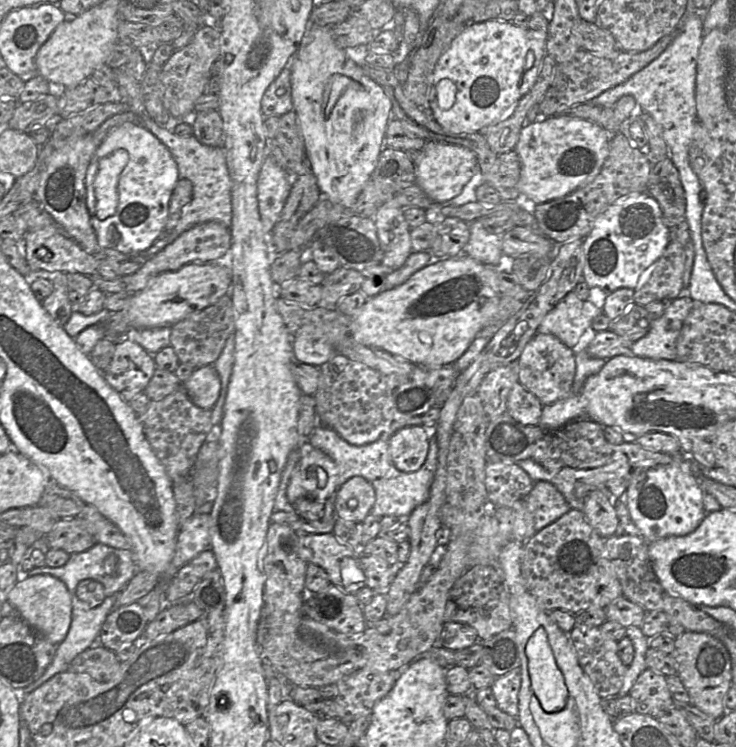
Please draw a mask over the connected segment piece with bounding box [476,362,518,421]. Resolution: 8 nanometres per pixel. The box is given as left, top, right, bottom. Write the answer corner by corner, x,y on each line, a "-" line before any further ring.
517,362
498,367
484,377
476,393
489,421
506,412
508,395
516,382

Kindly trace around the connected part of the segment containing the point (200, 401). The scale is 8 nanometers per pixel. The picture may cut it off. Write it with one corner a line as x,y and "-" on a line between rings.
209,364
195,368
181,387
196,406
211,409
219,398
221,380
213,364

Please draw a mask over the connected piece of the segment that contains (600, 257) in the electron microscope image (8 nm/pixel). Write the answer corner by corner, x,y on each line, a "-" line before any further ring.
631,193
606,208
595,220
582,242
582,280
589,288
599,287
607,294
619,289
635,290
645,277
646,270
655,263
670,242
669,227
657,201
648,193

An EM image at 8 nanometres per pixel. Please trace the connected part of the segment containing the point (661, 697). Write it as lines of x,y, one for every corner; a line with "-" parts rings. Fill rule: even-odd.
649,668
636,679
629,694
634,701
635,712
658,717
673,707
673,700
666,683
666,676

